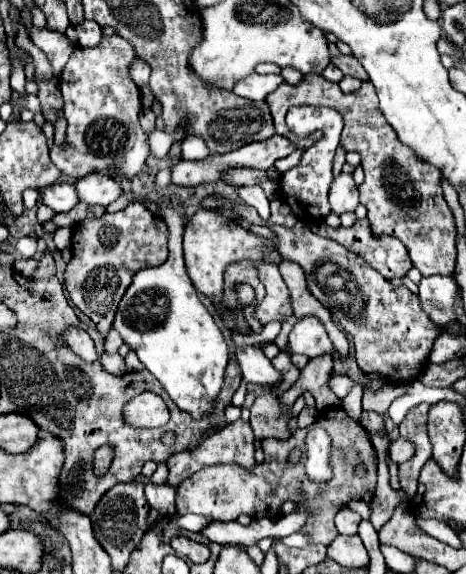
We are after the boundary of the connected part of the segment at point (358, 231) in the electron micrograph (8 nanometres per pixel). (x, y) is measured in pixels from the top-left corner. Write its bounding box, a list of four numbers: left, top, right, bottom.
[310,219,412,281]

